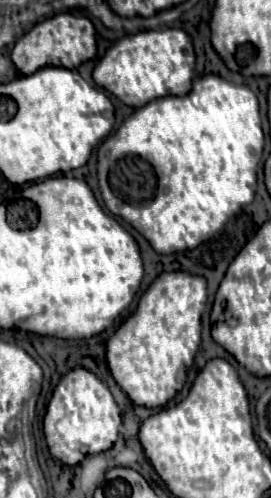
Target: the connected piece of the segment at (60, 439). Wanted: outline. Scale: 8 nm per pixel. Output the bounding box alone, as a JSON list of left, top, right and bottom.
[44,369,120,465]

